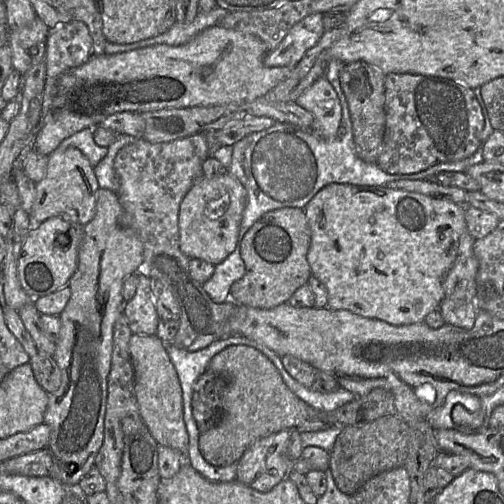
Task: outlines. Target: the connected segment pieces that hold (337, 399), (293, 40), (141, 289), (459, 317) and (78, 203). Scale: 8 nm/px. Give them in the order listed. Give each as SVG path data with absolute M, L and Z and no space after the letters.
M279 362L283 370L279 370L285 384L301 400L310 406L324 410L335 410L356 398L356 395L345 388L339 387L336 391L330 393L321 393L312 391L294 379L285 369L282 362Z
M310 14L293 25L279 45L264 56L264 65L295 67L306 51L313 47L325 32L323 14Z
M141 270L134 297L123 306L131 331L134 334L156 335L160 318L152 293L152 278Z
M463 232L459 240L457 257L446 274L444 299L438 307L445 324L470 330L476 321L476 275L479 262L474 255L475 239Z
M77 148L55 149L48 157L44 178L36 184L35 199L30 212L34 224L54 216L67 216L85 225L96 214L97 192L100 186L93 166Z

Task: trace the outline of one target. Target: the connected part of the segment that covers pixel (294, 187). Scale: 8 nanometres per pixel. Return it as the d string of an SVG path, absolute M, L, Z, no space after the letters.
M324 75L315 80L295 101L313 115L314 119L309 128L302 129L291 124L276 122L265 130L244 137L232 146L232 161L228 171L244 186L247 193L247 203L243 212L235 250L221 263L215 265L212 277L203 283L204 291L215 303L220 304L230 300L231 285L244 276L245 264L240 253L241 240L252 225L266 213L284 207L304 209L323 187L332 183L354 186L384 186L397 180L414 180L414 177L400 177L400 174L389 174L377 164L367 163L358 157L353 138L353 127L348 129L346 124L341 124L342 108L339 98Z

